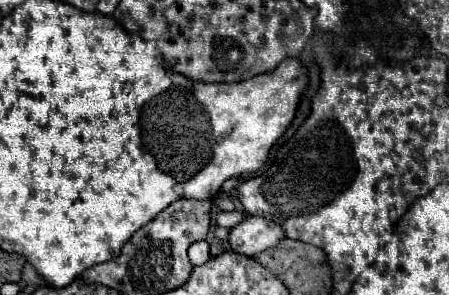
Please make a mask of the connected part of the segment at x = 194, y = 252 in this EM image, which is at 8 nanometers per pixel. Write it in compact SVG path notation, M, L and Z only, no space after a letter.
M205 240L201 242L195 242L191 248L189 248L189 260L191 264L199 266L199 264L205 264L209 260L209 244Z

